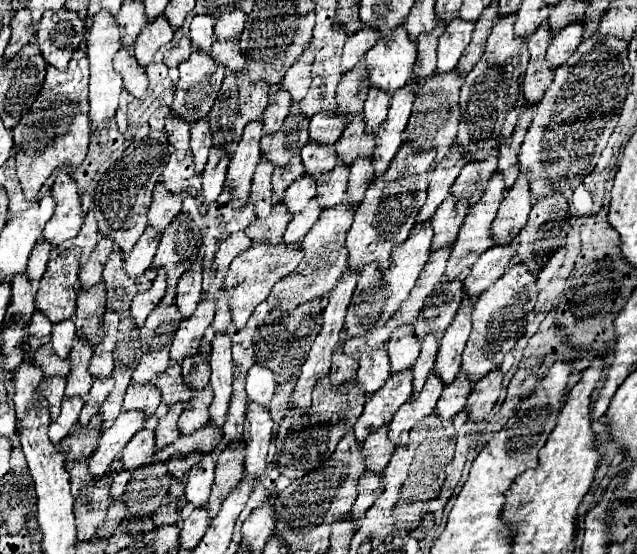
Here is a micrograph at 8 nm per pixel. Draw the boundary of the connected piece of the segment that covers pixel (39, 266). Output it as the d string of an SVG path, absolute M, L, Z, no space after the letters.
M39 238L39 244L35 244L35 248L33 248L31 256L29 256L29 264L27 264L27 272L25 272L31 284L41 282L41 276L43 276L43 272L47 268L51 250L53 250L53 246L47 244L47 240Z

